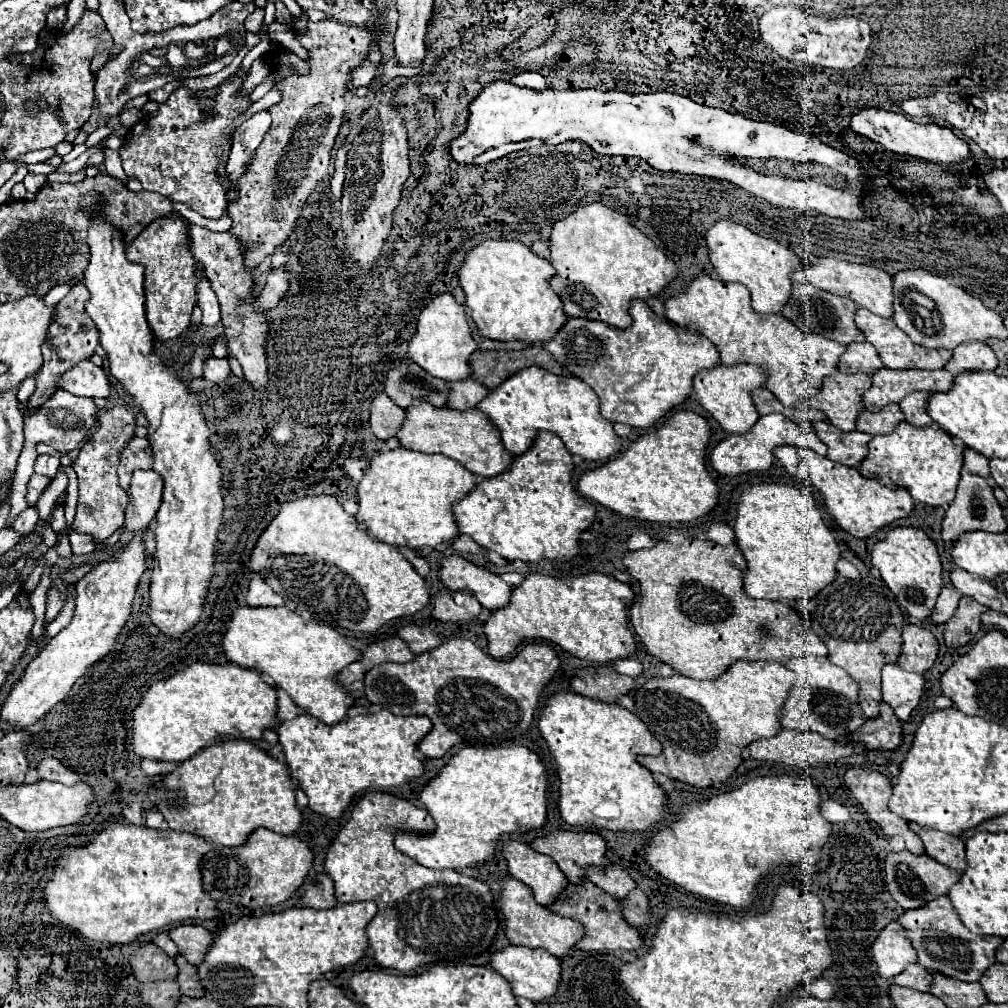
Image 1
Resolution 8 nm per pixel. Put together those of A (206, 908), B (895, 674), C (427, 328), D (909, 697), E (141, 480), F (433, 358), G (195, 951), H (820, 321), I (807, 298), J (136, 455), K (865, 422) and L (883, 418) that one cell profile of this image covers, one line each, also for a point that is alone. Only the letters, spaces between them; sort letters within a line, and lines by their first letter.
A
B D
C F
E
G
H I
J
K L

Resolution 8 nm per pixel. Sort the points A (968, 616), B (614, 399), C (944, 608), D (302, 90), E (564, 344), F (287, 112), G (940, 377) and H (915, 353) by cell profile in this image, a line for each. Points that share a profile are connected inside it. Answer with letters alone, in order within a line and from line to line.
A
B E
C
D F
G
H

